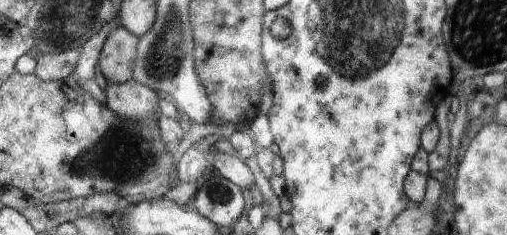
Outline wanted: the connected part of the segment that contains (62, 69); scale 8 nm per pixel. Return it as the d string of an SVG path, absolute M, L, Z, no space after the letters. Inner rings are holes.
M72 48L65 52L39 55L34 73L42 81L64 81L74 71L81 51L82 48Z

